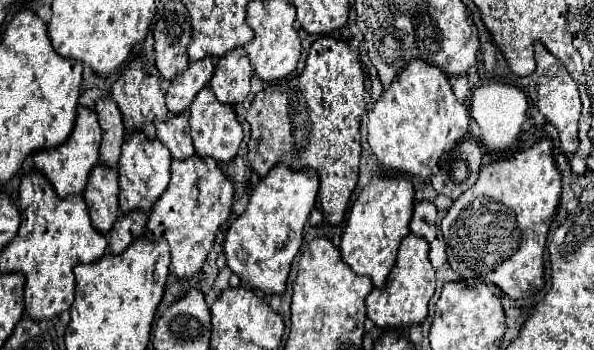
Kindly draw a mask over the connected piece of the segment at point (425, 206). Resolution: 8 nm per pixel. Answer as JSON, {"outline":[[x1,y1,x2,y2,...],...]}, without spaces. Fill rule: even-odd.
{"outline":[[433,202,415,204,415,212,411,218,411,234,425,238,429,244,437,238,437,208]]}

